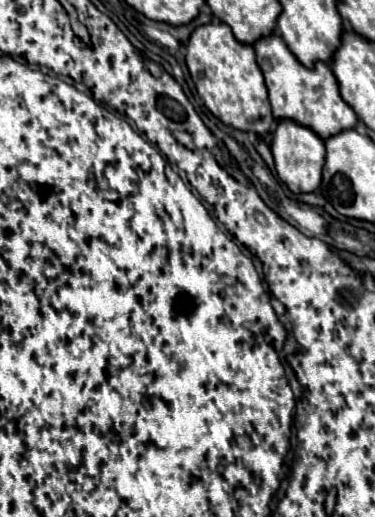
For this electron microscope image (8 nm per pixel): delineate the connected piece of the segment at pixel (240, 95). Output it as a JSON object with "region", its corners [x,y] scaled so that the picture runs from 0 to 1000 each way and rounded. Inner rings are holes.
{"region":[[[584,39],[520,54],[499,85],[499,132],[520,159],[520,170],[541,201],[584,228],[600,244],[707,259],[717,255],[728,232],[723,201],[712,190],[712,170],[701,159],[701,139],[680,120],[680,97],[664,85],[627,77],[616,54]]]}

